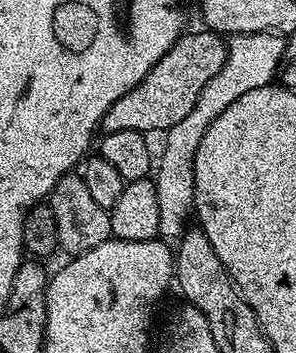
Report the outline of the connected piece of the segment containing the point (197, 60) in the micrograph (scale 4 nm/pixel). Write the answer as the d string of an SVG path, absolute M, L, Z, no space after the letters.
M201 28L195 34L183 33L181 38L172 44L172 48L155 64L152 72L140 80L136 88L132 88L102 118L101 129L105 133L128 132L140 130L151 132L159 130L165 132L172 128L172 124L180 124L192 108L196 108L196 100L200 100L200 92L220 68L224 68L226 59L227 39L221 34L215 34L209 28Z

